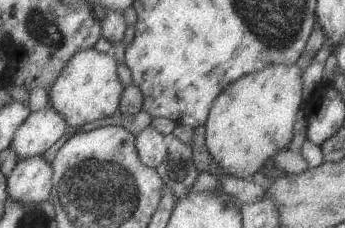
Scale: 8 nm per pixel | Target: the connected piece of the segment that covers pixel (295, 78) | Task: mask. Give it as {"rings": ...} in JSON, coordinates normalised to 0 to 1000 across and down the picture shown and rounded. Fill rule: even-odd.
{"rings":[[[855,281],[780,285],[655,377],[612,452],[591,627],[623,719],[658,763],[725,785],[771,702],[832,649],[872,434],[872,311]]]}

